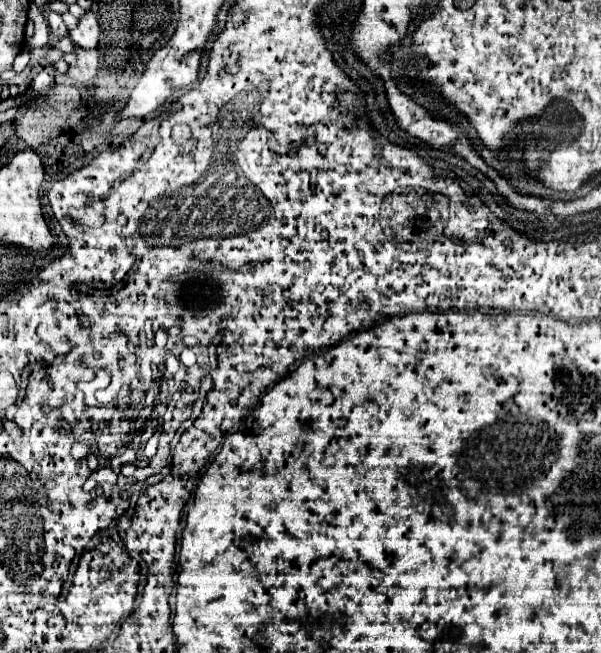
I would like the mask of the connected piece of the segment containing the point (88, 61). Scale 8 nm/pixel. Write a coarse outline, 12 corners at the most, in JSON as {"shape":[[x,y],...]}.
{"shape":[[76,47],[68,77],[90,85],[98,71],[98,51]]}

